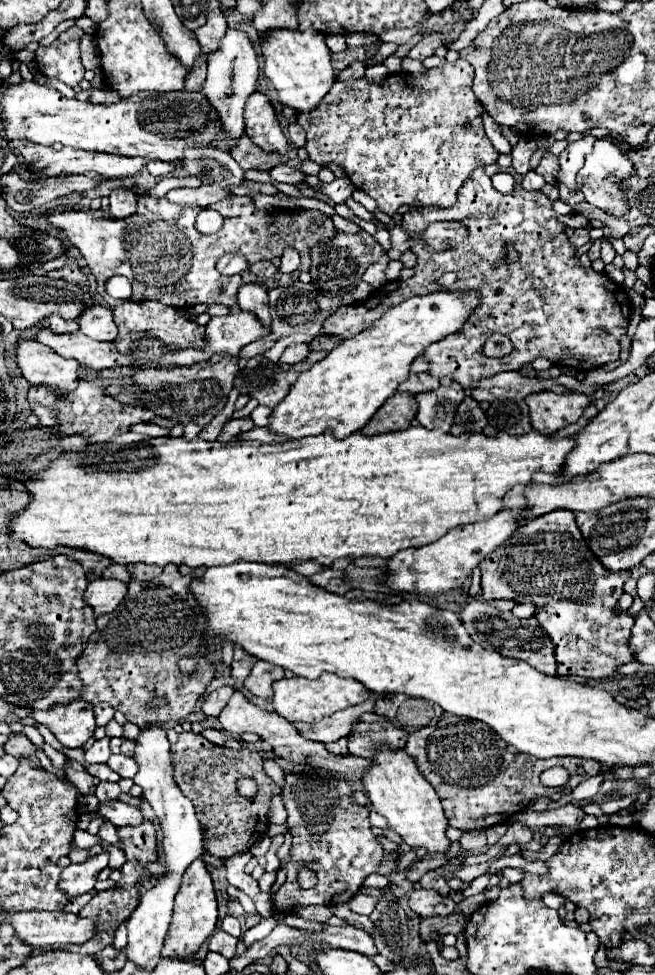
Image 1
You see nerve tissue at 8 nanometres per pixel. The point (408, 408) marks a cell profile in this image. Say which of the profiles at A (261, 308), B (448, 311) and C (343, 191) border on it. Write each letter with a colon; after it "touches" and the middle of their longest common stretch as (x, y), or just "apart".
A: apart
B: touches (379, 407)
C: apart

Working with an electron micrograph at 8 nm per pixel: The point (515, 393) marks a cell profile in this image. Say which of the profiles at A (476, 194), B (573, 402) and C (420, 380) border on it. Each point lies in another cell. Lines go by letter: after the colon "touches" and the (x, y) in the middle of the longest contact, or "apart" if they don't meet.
A: touches (494, 375)
B: touches (549, 391)
C: apart

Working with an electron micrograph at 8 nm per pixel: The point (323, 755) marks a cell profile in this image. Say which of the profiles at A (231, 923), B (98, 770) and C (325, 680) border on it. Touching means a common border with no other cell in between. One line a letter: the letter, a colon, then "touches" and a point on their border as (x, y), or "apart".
A: apart
B: apart
C: touches (284, 717)

